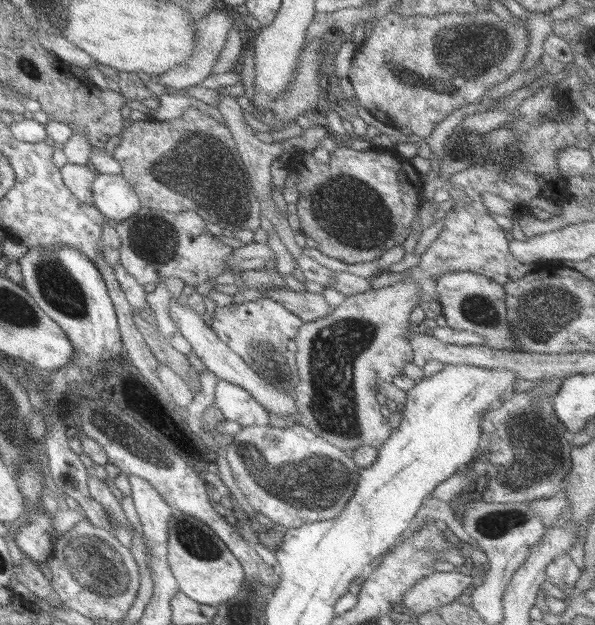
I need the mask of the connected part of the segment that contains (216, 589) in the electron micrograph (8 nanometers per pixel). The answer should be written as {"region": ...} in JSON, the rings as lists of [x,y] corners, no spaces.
{"region":[[[173,510],[168,522],[167,548],[167,562],[173,577],[176,579],[178,592],[181,592],[190,600],[198,604],[217,607],[219,604],[231,600],[241,591],[246,580],[241,563],[231,554],[228,546],[225,546],[225,542],[211,528],[205,526],[203,522],[199,522],[197,518],[193,518],[189,514],[183,514],[179,510]]]}

